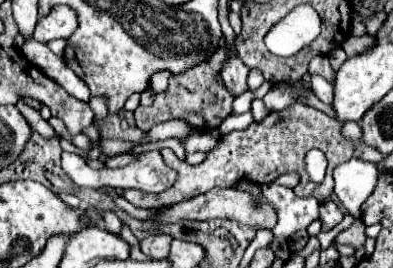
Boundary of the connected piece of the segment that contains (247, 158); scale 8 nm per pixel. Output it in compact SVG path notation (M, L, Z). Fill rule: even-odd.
M293 104L291 108L287 108L283 112L271 112L259 124L251 124L245 130L235 130L235 132L221 136L219 146L213 152L209 152L207 160L199 166L189 166L187 162L179 162L179 158L173 154L173 150L163 148L161 156L163 156L165 164L177 172L175 184L161 194L147 194L141 190L123 190L121 196L127 202L131 202L133 206L139 206L137 202L147 202L139 208L160 208L189 200L189 198L199 196L199 194L205 194L211 188L229 188L237 180L247 180L251 176L251 172L253 172L255 184L273 182L275 178L279 178L281 174L287 174L287 172L299 172L301 182L295 186L295 194L301 198L313 196L319 202L325 202L333 192L331 172L333 172L335 164L339 164L343 160L351 160L353 150L355 150L355 146L343 138L339 122L331 120L327 114L323 114L315 108L309 108L303 104ZM313 148L321 150L327 158L327 164L329 164L325 180L321 184L315 184L305 170L305 154Z

